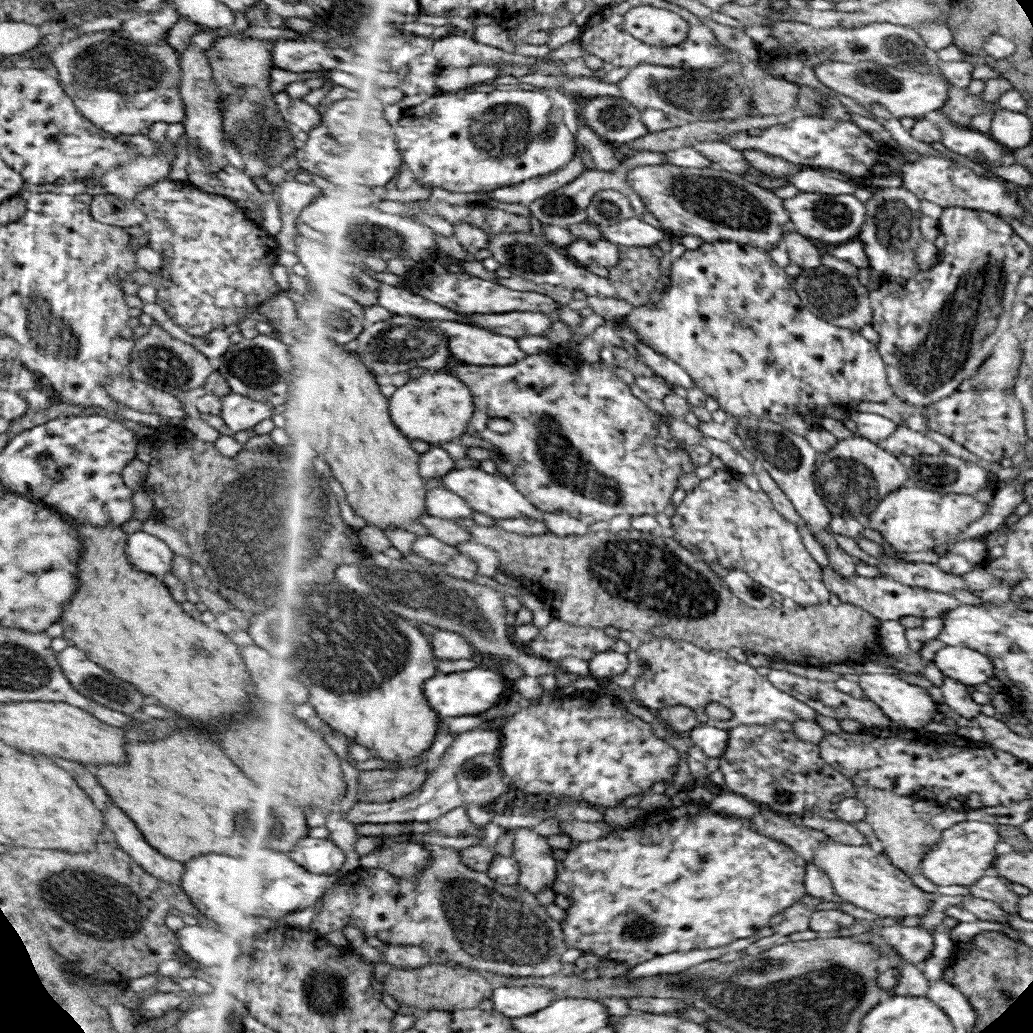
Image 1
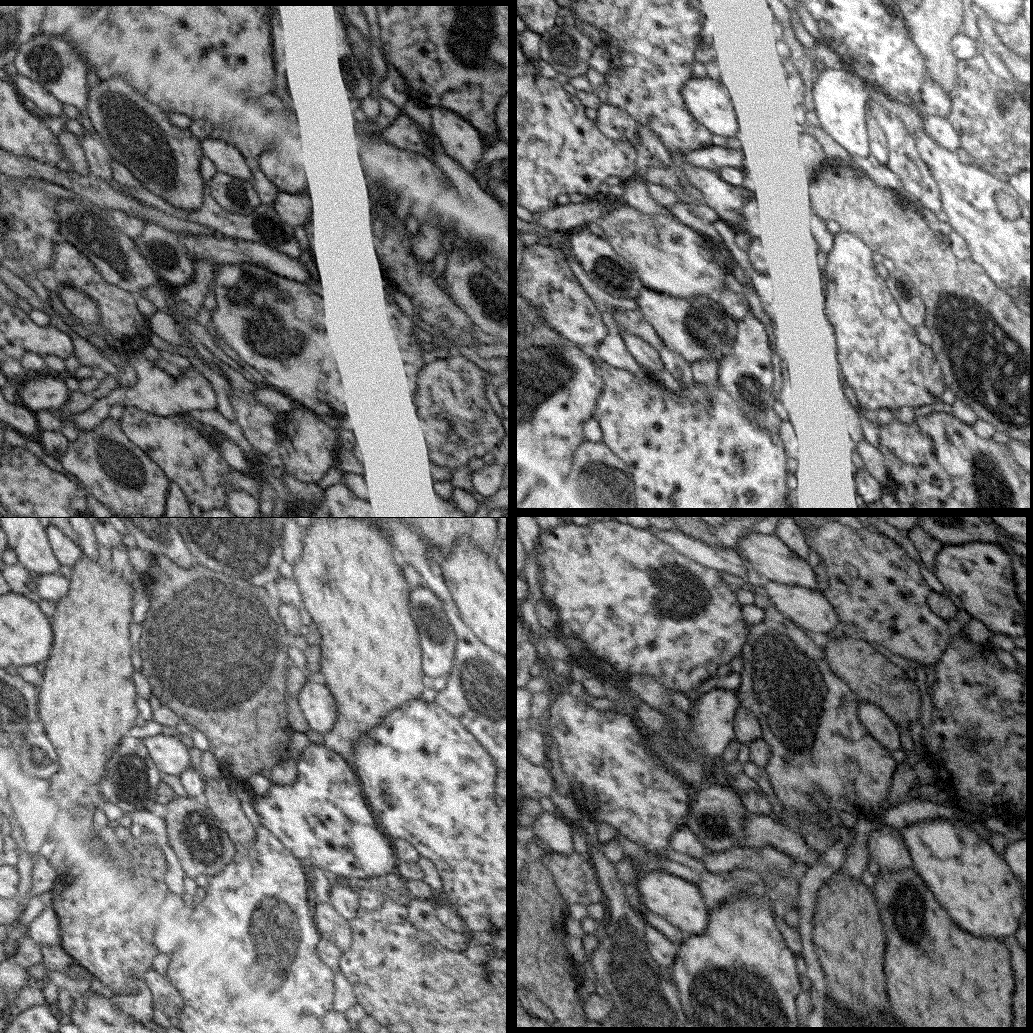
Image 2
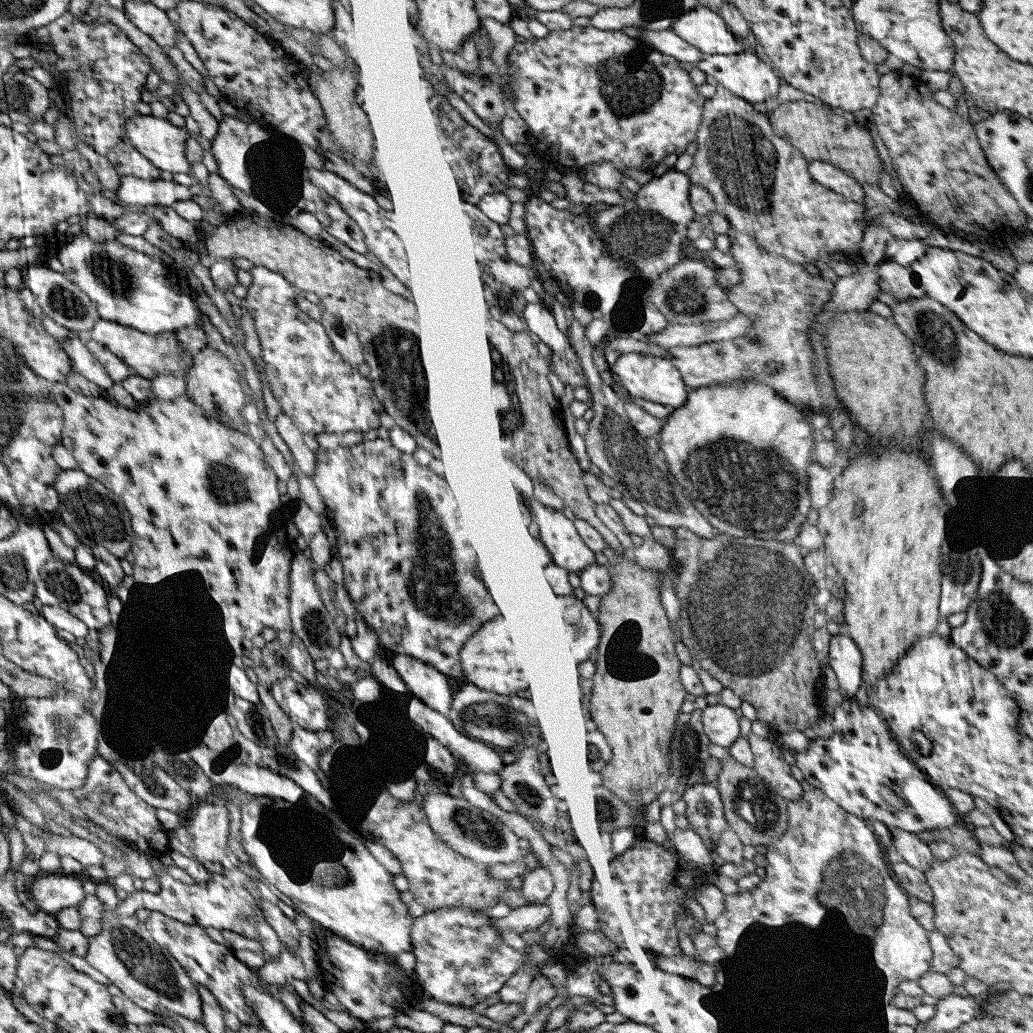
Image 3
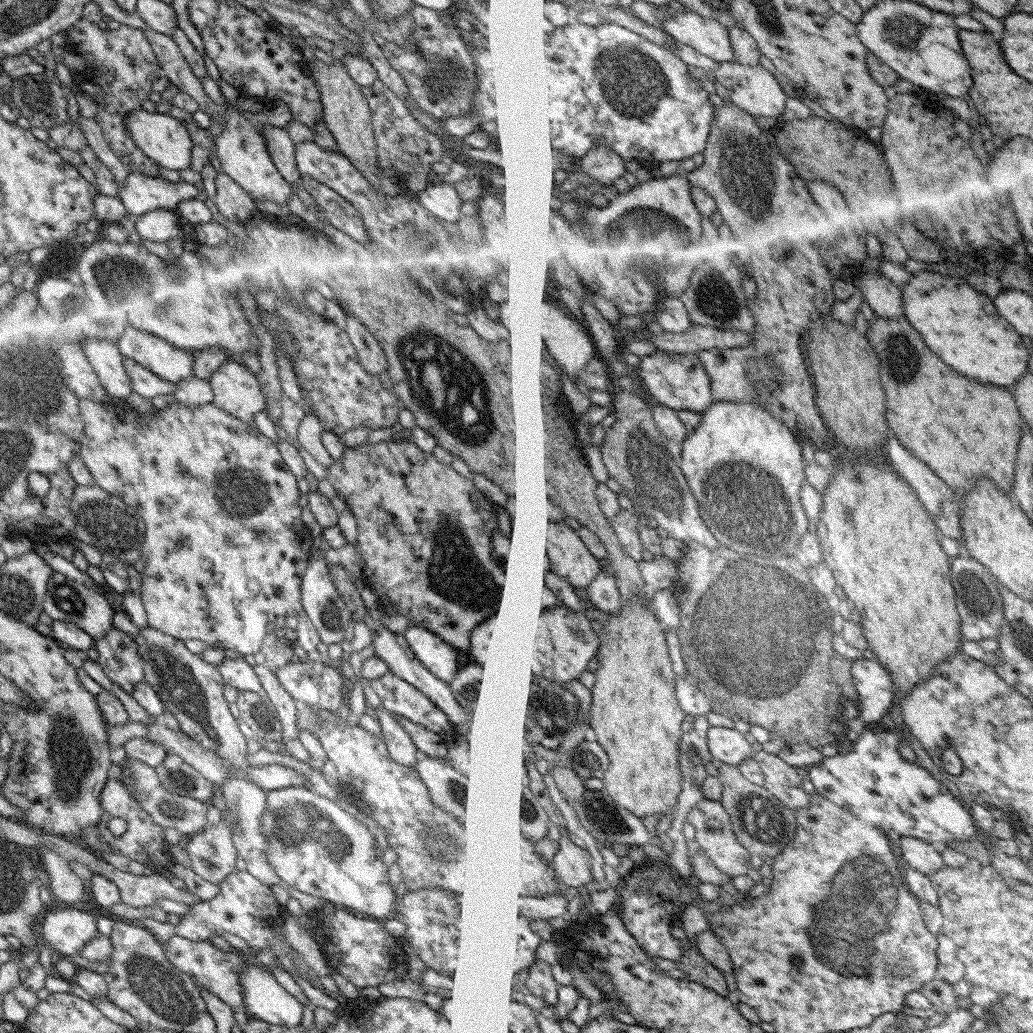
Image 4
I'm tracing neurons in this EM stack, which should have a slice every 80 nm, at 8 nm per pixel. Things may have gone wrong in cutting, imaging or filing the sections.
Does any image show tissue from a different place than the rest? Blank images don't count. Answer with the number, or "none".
none

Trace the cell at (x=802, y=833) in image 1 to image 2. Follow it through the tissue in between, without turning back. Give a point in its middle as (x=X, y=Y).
(x=1018, y=36)

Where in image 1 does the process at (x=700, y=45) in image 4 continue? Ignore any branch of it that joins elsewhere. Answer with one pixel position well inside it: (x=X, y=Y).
(x=558, y=1020)

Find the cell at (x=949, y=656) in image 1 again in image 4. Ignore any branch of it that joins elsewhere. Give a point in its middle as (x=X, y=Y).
(x=166, y=140)

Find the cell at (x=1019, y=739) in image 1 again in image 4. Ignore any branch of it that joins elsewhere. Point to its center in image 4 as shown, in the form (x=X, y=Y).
(x=159, y=16)

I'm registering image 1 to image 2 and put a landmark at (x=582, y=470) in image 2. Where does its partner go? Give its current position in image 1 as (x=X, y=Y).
(x=863, y=300)

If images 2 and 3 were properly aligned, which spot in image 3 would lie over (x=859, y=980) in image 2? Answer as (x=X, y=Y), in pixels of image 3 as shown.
(x=898, y=418)

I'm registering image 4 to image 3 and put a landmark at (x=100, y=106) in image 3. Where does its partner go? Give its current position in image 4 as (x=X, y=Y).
(x=116, y=109)

